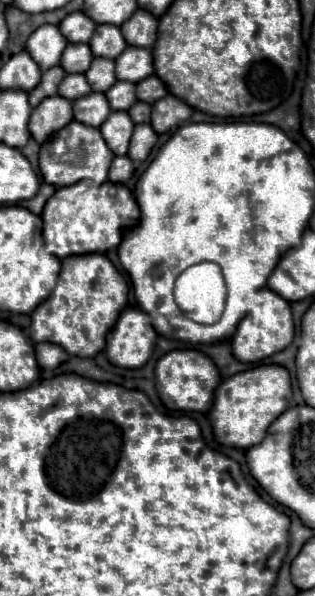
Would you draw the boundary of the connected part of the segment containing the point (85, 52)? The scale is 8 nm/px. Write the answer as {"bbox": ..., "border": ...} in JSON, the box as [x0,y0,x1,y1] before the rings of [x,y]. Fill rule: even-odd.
{"bbox":[60,44,92,74],"border":[[[68,44],[64,54],[62,54],[62,62],[60,66],[68,72],[68,74],[76,74],[76,72],[86,72],[90,68],[92,62],[92,54],[90,54],[90,46],[88,44]]]}

